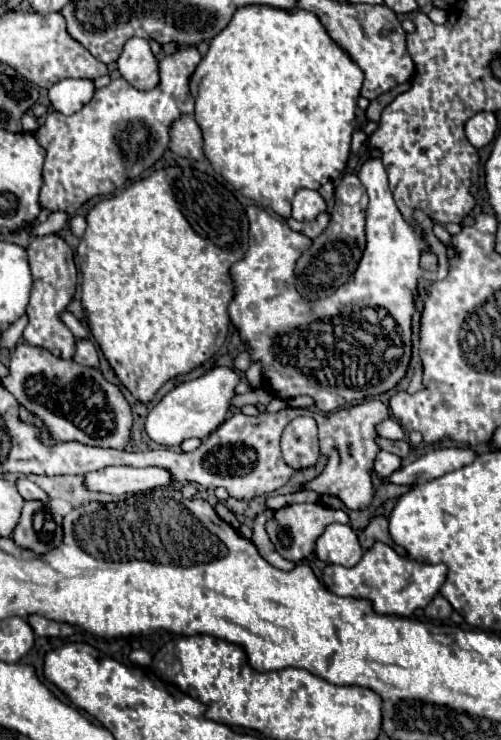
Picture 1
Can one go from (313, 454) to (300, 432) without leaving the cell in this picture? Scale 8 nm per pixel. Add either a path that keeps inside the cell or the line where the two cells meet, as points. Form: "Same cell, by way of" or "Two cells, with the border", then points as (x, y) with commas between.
Same cell, by way of (308, 441)

